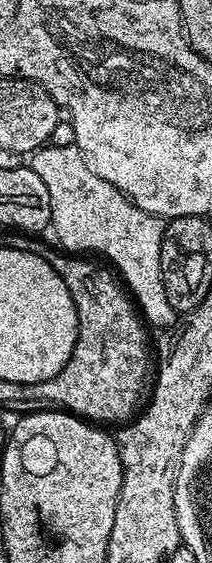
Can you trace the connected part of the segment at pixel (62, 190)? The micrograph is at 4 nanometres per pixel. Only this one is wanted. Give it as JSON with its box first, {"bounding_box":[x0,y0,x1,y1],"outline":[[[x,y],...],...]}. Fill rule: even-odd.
{"bounding_box":[29,145,177,327],"outline":[[[45,145],[30,155],[29,165],[33,172],[37,172],[37,176],[41,176],[49,191],[50,229],[55,230],[59,237],[58,245],[67,252],[104,254],[108,258],[106,261],[114,267],[126,289],[133,295],[142,317],[155,326],[174,327],[177,311],[173,304],[169,304],[169,296],[165,296],[165,284],[161,280],[164,219],[154,218],[149,212],[137,208],[137,204],[113,188],[109,180],[101,180],[101,176],[97,176],[97,172],[93,172],[83,159],[76,145]]]}

